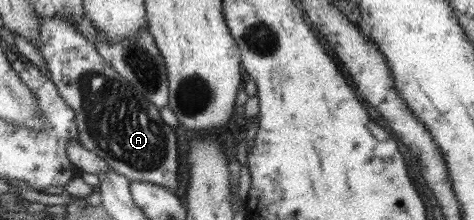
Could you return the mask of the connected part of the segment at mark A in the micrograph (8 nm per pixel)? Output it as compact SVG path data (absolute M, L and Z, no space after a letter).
M51 16L50 18L43 18L40 21L39 28L39 39L36 41L36 47L41 51L41 55L45 60L50 80L57 86L59 95L64 99L64 102L71 107L71 109L75 112L75 121L77 130L79 131L79 139L81 145L98 155L109 165L110 169L117 171L121 175L124 175L129 181L142 181L152 184L157 184L166 188L169 188L172 192L175 191L177 185L179 185L179 150L178 150L178 139L175 133L175 129L163 122L159 114L160 107L157 107L154 103L151 103L148 99L145 99L139 90L136 87L133 87L132 83L129 83L127 79L125 79L122 75L119 75L118 71L113 69L113 66L110 63L107 63L98 54L98 51L95 49L95 46L85 35L81 33L81 31L73 24L70 24L65 18L59 16Z

